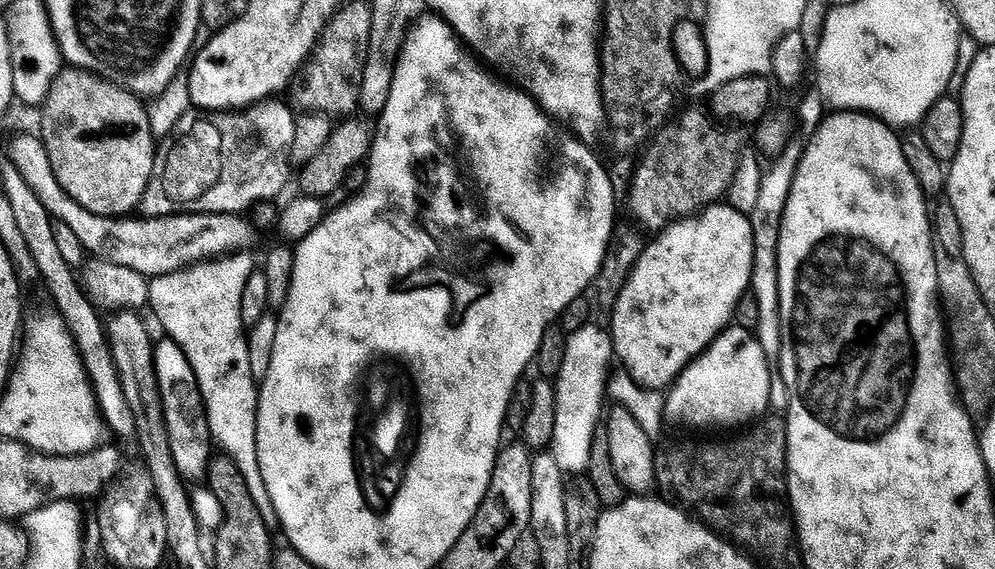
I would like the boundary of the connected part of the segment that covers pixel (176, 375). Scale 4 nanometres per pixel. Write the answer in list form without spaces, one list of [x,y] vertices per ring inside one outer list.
[[[161,339],[154,349],[154,368],[160,386],[160,400],[166,429],[166,446],[181,480],[189,485],[201,484],[207,479],[214,456],[214,441],[209,428],[208,412],[201,397],[197,376],[185,352],[173,341]]]

